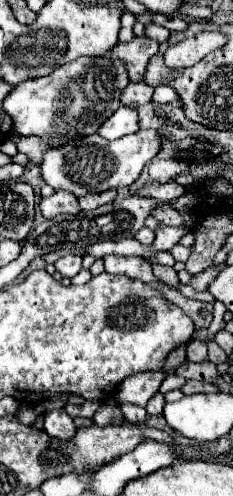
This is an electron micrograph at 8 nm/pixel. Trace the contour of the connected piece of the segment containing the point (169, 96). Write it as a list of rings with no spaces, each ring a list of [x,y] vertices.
[[[158,85],[158,87],[154,89],[152,101],[154,101],[154,103],[180,103],[180,97],[178,97],[178,93],[176,93],[172,87],[168,87],[168,85]]]

